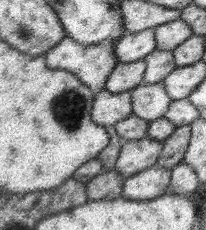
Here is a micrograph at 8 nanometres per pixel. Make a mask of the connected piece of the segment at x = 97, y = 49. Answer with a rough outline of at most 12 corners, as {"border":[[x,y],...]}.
{"border":[[64,36],[46,65],[104,89],[118,65],[112,40],[86,47]]}

